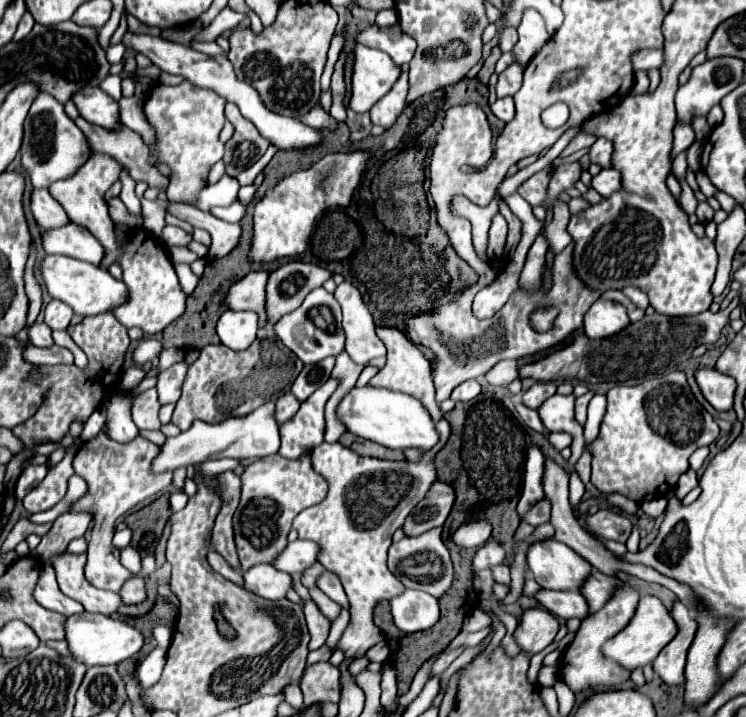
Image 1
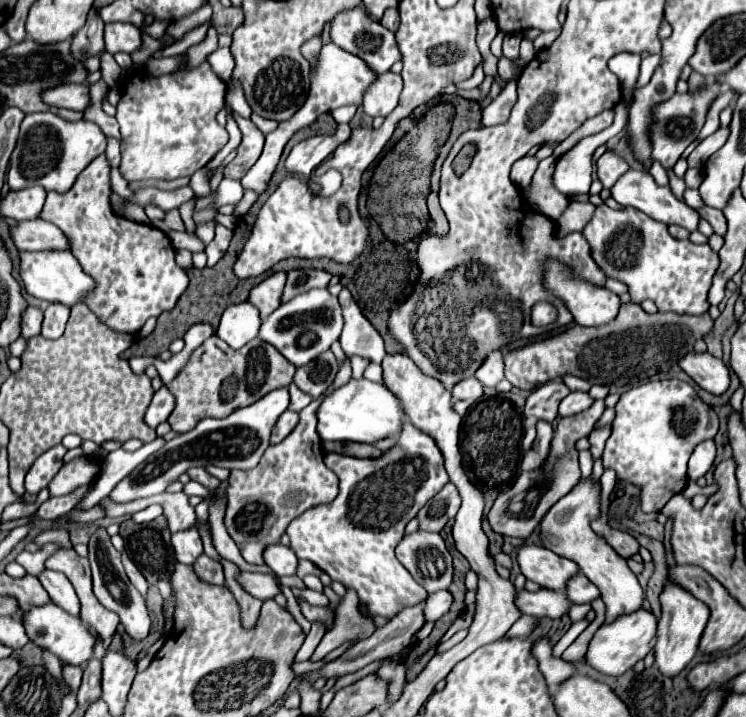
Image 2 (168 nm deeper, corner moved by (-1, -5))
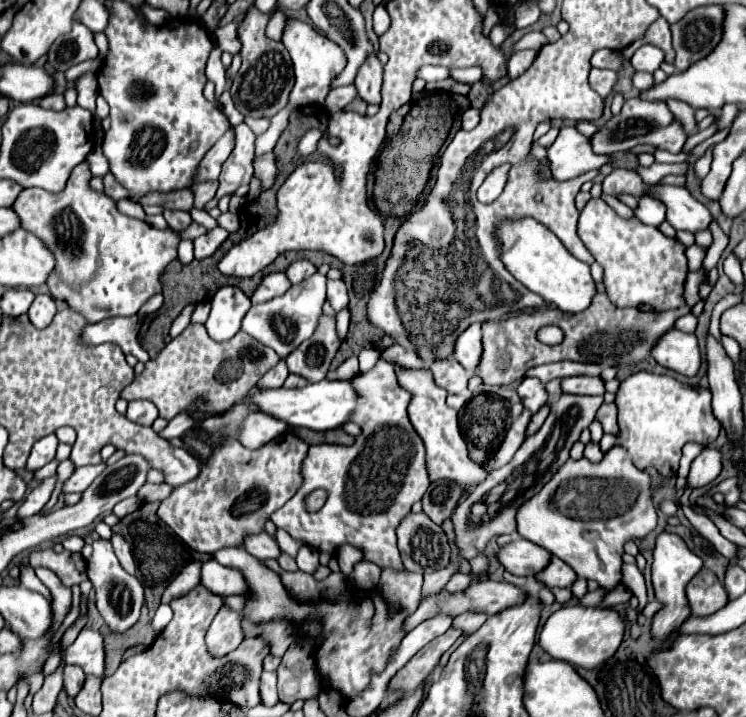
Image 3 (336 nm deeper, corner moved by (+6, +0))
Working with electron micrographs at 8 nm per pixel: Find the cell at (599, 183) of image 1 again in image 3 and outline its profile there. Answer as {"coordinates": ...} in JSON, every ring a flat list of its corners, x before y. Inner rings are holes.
{"coordinates":[[651,186,649,196,657,196,667,206,667,222,675,230,687,230,697,234,709,230,713,216,685,186]]}

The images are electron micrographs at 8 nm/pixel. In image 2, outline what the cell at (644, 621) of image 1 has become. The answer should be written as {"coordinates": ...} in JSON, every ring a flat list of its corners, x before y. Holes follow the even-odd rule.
{"coordinates":[[644,607,630,615,622,615,622,619,618,617,614,623,606,627,600,625,600,629,594,633,590,641,590,647,584,659,600,673,616,675,616,677,624,675,628,669,632,669,640,659,644,659,652,651,652,641,656,639,656,627,658,627,658,619,654,617,652,611]]}

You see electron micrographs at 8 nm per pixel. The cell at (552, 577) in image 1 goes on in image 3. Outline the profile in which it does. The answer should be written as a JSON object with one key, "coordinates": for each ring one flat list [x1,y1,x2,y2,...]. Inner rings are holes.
{"coordinates":[[521,538,499,548,497,560,507,572,515,576,533,576,547,566,551,554,547,550,539,550,539,546]]}

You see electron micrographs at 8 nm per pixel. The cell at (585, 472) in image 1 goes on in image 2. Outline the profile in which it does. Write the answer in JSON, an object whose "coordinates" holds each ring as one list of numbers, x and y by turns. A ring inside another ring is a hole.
{"coordinates":[[604,427,604,429,596,429,588,435,588,441,590,441,590,453,592,453,592,459,600,459,602,457,602,451,604,451,604,443,606,439,610,437,610,427]]}

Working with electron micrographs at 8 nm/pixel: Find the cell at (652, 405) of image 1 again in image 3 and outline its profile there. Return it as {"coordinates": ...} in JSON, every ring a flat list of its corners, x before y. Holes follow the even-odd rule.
{"coordinates":[[643,370,631,374,619,386,617,404,619,404,621,434,619,436,603,434,601,450,607,452,611,446,619,444,631,454,635,466,639,466,639,468,655,466,659,470,659,474,663,474,665,478,671,478,677,472,679,458,681,458,681,448,687,442,697,442,701,446,709,446,719,436,719,430,721,430,721,422,717,422,717,418,713,416,713,410,711,410,711,392,709,392,709,388,689,386,689,384,683,384,683,382,671,378,671,376,651,374,651,372,643,372]]}

